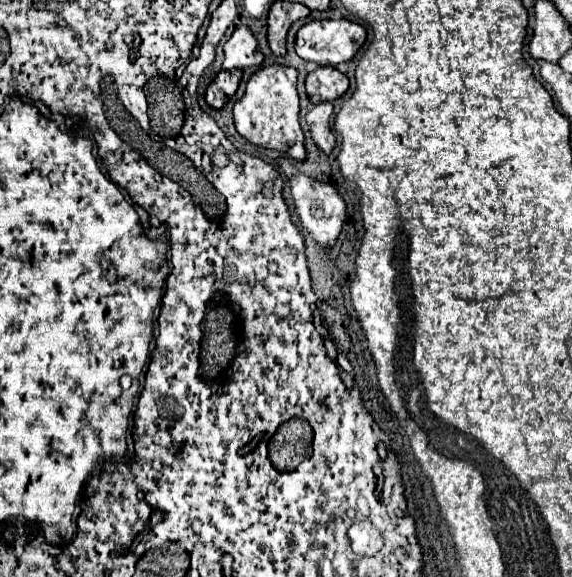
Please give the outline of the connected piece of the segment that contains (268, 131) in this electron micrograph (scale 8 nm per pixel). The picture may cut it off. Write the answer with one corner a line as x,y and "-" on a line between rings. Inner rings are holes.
270,65
258,69
248,85
244,97
234,105
234,123
236,131
250,143
260,147
276,149
290,155
296,161
304,161
304,133
298,123
298,93
296,93
296,77
298,71
294,67

